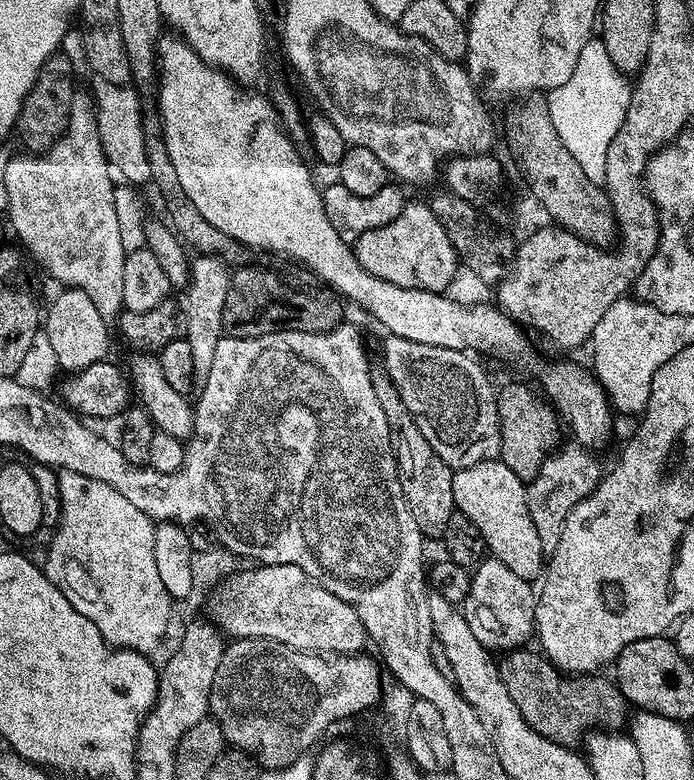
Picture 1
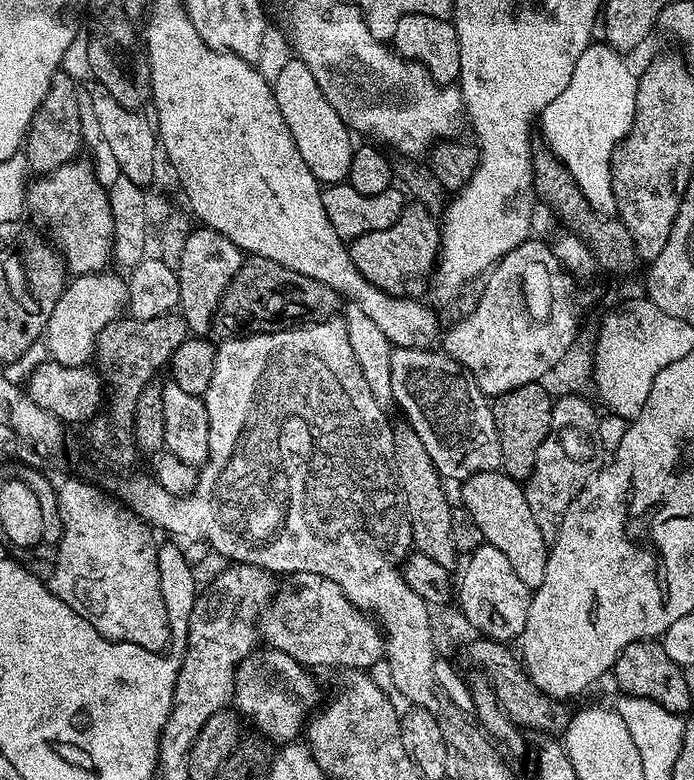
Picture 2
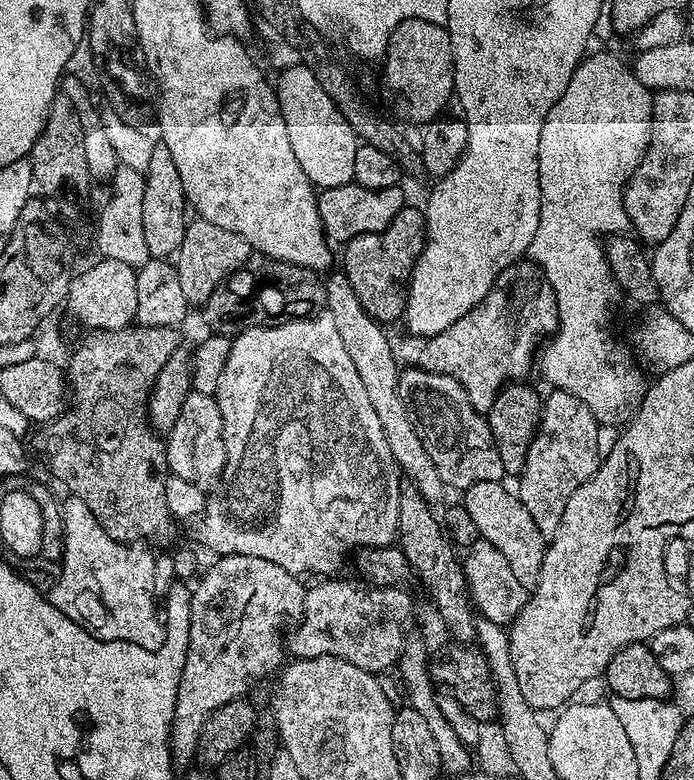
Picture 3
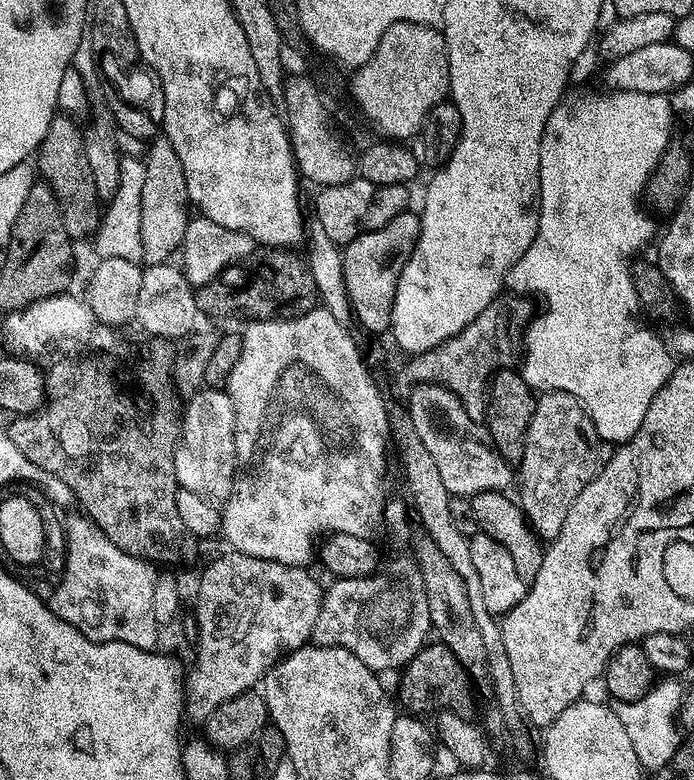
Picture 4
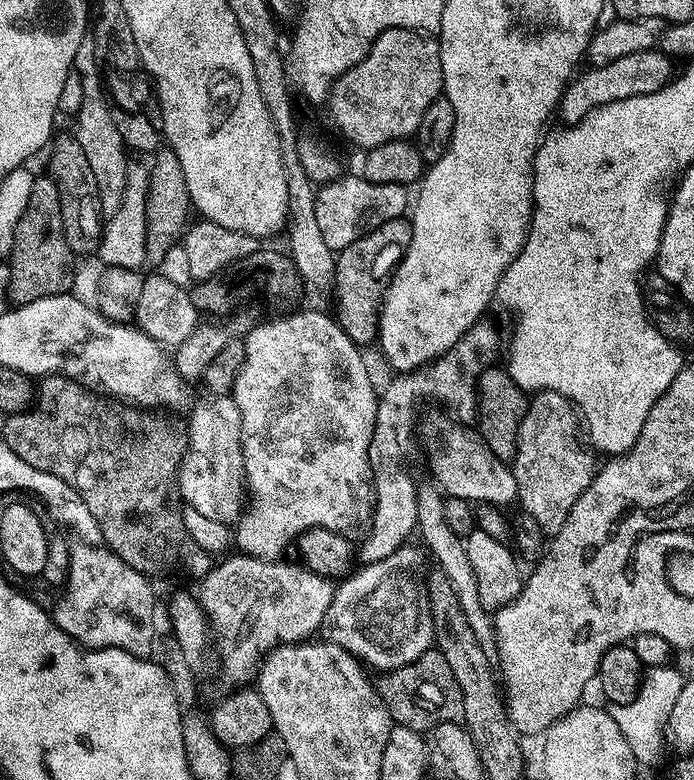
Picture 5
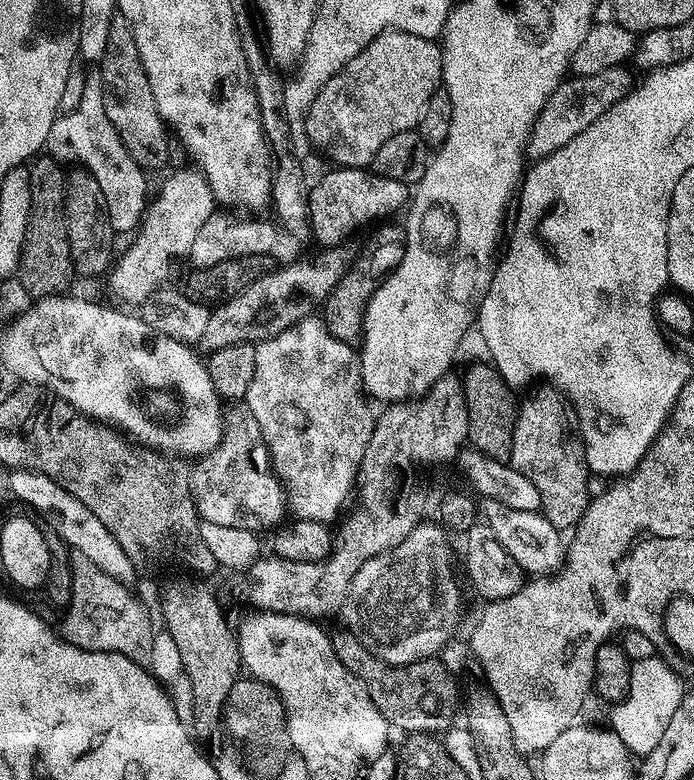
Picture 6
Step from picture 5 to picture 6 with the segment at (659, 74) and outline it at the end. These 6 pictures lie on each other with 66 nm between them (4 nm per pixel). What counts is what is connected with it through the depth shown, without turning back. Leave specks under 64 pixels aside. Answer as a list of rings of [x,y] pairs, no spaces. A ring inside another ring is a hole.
[[[621,66],[601,70],[599,74],[573,75],[571,78],[564,79],[558,86],[558,90],[554,90],[554,94],[550,94],[546,106],[542,106],[542,114],[538,114],[538,118],[534,122],[532,133],[528,139],[527,155],[533,161],[538,161],[544,156],[554,154],[554,150],[566,146],[566,142],[570,142],[570,138],[578,138],[578,134],[582,134],[582,130],[586,130],[594,122],[598,122],[598,118],[602,114],[606,114],[606,110],[610,110],[610,106],[622,102],[622,98],[626,98],[626,94],[632,92],[634,79],[632,80],[631,71],[633,72],[631,67]]]

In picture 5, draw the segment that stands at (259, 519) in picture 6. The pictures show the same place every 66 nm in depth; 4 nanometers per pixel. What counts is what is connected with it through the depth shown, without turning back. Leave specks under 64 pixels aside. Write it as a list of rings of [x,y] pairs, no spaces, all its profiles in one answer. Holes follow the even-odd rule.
[[[231,395],[209,401],[191,413],[192,425],[186,431],[186,451],[180,464],[180,494],[185,505],[198,510],[202,518],[232,526],[246,512],[242,414]]]

